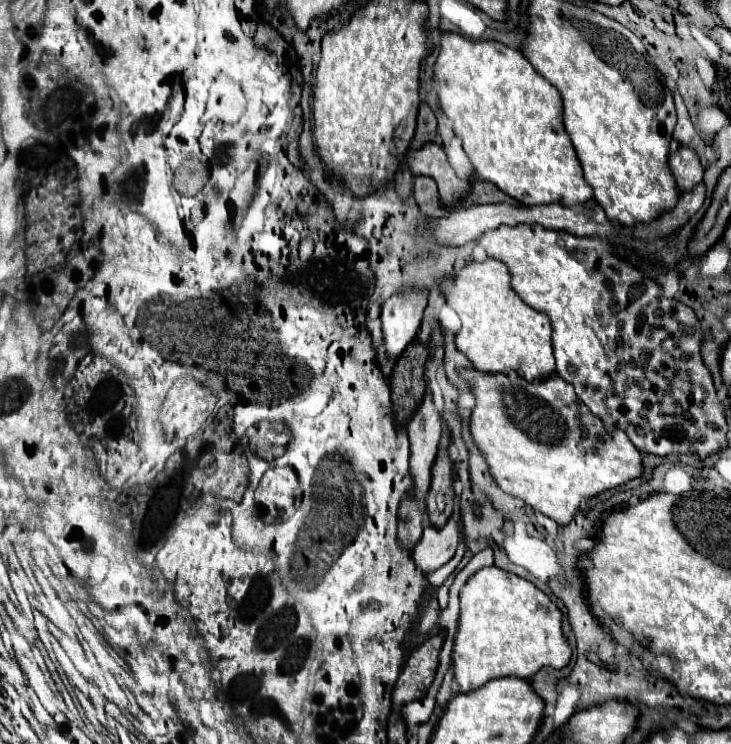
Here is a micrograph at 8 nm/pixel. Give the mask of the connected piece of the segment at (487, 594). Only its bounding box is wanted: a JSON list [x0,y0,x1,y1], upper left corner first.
[454,565,572,693]

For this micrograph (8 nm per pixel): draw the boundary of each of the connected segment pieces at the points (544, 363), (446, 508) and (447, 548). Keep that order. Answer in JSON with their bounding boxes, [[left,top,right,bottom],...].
[[442,259,556,381],[426,449,454,527],[414,517,462,573]]

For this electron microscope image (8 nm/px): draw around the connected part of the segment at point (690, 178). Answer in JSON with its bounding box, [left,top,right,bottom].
[670,147,704,193]

